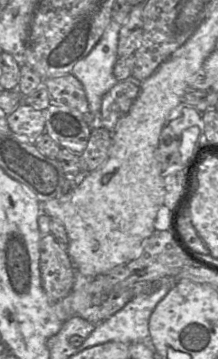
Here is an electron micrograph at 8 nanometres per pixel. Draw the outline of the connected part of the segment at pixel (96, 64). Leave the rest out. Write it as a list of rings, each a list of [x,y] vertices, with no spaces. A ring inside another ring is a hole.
[[[111,20],[90,53],[80,60],[72,74],[81,82],[91,114],[91,128],[99,125],[104,95],[117,83],[113,74],[118,59],[117,46],[120,25]]]

